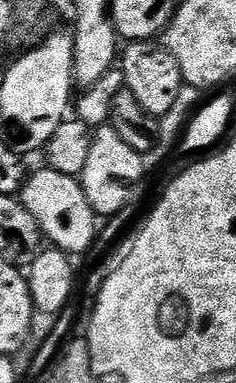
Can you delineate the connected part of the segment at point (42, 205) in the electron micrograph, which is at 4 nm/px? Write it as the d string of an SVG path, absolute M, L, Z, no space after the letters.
M45 166L39 172L31 171L26 183L22 185L20 199L22 205L36 218L43 237L53 247L62 249L67 254L74 252L89 253L96 235L96 214L84 194L81 183L68 174L60 174Z

